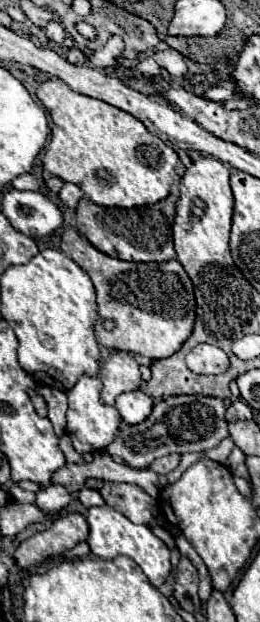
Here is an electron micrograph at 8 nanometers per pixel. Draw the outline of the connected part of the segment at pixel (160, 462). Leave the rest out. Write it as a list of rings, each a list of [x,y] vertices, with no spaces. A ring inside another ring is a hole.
[[[169,454],[169,456],[163,456],[163,458],[157,458],[149,468],[155,470],[157,474],[167,474],[171,470],[175,470],[181,462],[181,454]]]

